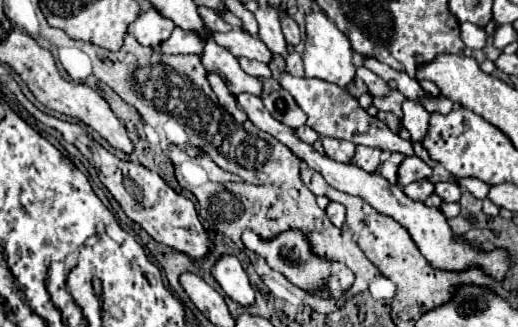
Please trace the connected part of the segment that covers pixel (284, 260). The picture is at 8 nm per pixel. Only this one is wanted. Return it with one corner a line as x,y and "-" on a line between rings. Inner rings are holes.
297,228
281,232
279,236
267,238
267,240
263,240
253,230
245,230
243,232
243,244
245,244
245,248
263,256
267,260
267,264
271,268
275,268
277,272
281,272
291,284
295,284
297,288
301,288
305,292
313,292
315,296
321,296
321,298
333,298
333,300
343,298
345,292
351,288
351,284
355,280
353,272
345,264
339,264
335,260
327,260
327,258
317,256
313,252
313,246
307,240
305,232
299,232

